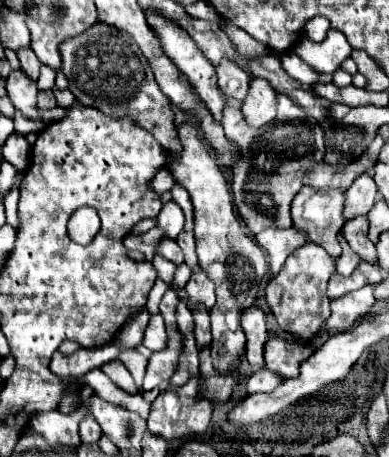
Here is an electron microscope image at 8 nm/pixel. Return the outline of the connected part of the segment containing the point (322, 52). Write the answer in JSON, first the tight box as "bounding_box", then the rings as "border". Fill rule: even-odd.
{"bounding_box":[294,28,352,74],"border":[[[330,28],[326,40],[318,42],[318,44],[312,42],[312,40],[302,40],[294,48],[294,52],[304,62],[308,62],[310,66],[314,66],[318,72],[332,74],[352,54],[352,46],[348,44],[346,36],[342,36],[342,32]]]}

